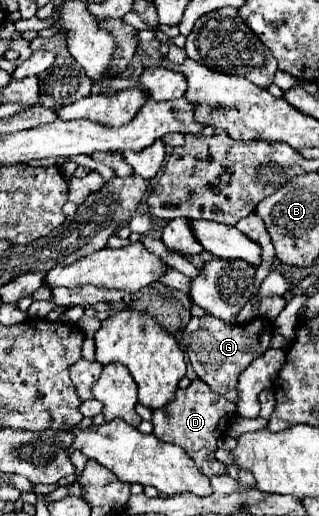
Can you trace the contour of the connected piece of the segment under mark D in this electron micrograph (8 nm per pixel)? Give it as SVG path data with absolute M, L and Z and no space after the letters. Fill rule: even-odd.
M195 379L187 389L177 391L177 399L173 403L153 411L153 419L151 419L155 425L153 435L161 441L183 447L207 477L223 475L225 465L215 459L215 451L217 451L219 437L223 435L229 421L235 417L235 409L237 409L235 403L229 403L225 397L213 393L209 385L205 385L201 379Z

